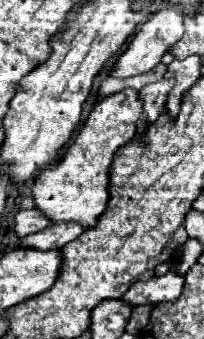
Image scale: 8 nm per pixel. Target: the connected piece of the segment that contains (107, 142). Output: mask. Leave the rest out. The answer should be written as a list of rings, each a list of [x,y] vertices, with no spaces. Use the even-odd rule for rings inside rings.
[[[124,89],[120,93],[98,99],[82,125],[78,137],[68,145],[64,157],[50,169],[42,171],[32,187],[36,207],[44,211],[52,223],[78,221],[92,227],[108,205],[108,173],[118,147],[136,135],[136,123],[142,117],[142,101],[138,91]]]

